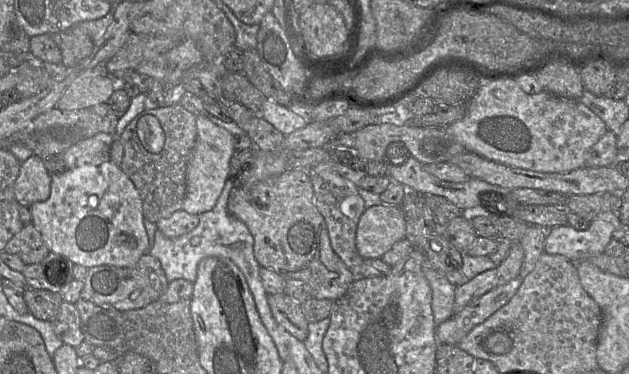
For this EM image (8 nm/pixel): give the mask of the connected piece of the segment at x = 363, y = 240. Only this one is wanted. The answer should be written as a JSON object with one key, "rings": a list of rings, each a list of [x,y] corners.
{"rings":[[[381,203],[366,208],[356,229],[356,248],[365,259],[379,259],[406,236],[400,206]]]}

